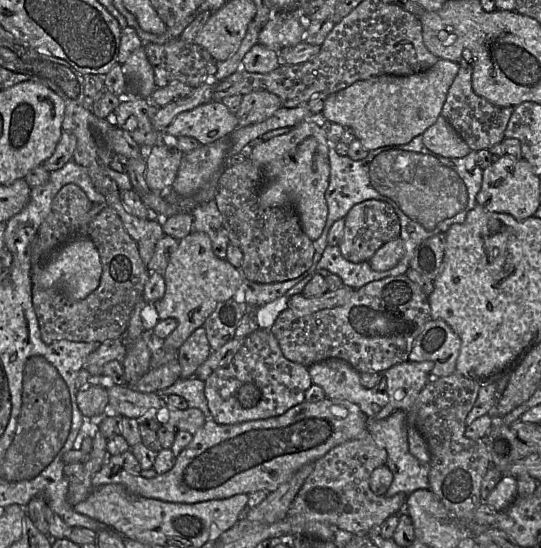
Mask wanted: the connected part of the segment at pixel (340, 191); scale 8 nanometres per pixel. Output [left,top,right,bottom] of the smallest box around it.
[245,135,483,308]

